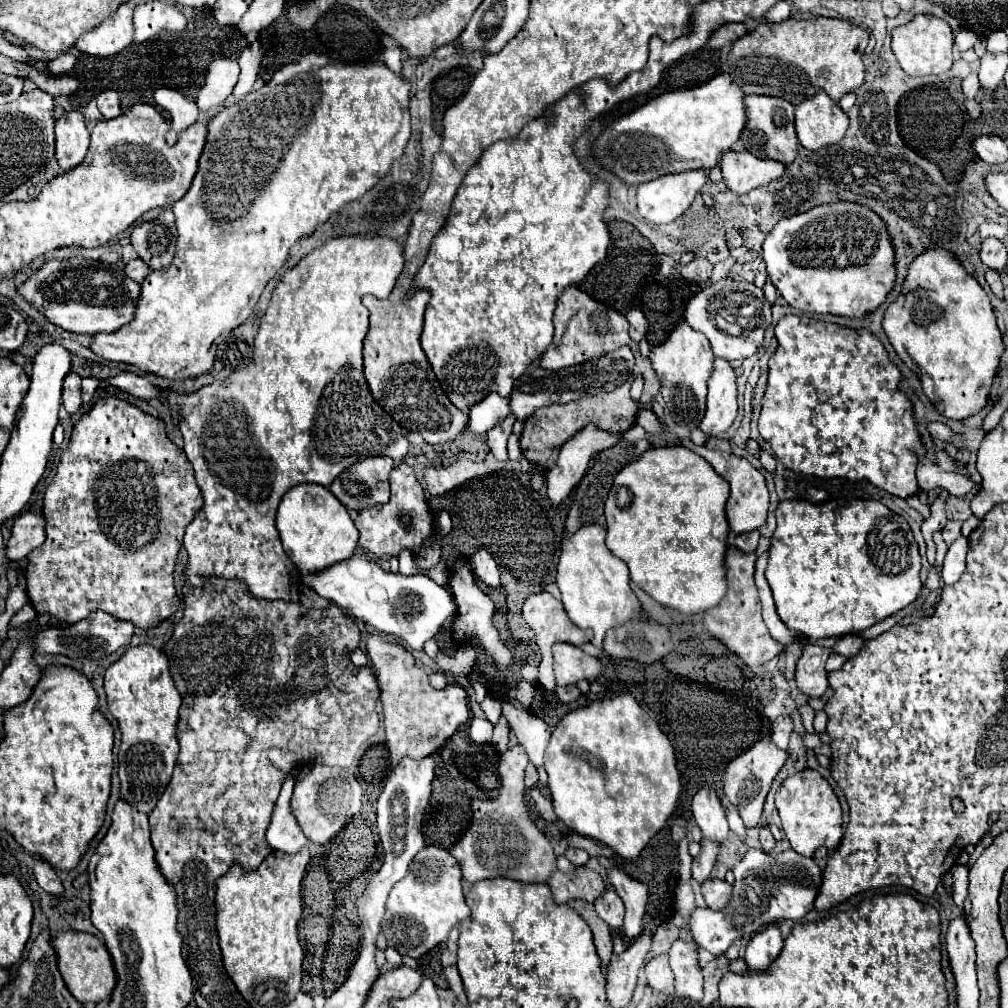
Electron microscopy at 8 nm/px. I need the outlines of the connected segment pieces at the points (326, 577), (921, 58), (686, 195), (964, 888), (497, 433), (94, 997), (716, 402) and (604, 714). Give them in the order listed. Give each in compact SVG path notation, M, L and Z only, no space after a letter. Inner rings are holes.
M430 535L424 539L420 551L414 557L416 567L420 573L416 575L402 575L384 571L374 559L370 559L366 553L356 553L350 559L336 563L334 567L318 573L318 575L306 575L304 583L310 585L320 597L326 597L334 601L338 607L342 607L350 617L356 621L372 625L376 631L384 635L392 635L400 643L406 643L414 651L422 651L424 643L436 637L438 631L444 629L446 621L452 619L456 613L456 605L448 593L446 587L434 583L424 571L436 567L442 561L442 545L438 535ZM402 599L418 599L418 611L414 615L402 615Z
M914 15L910 23L892 31L892 51L896 53L902 69L912 75L940 75L950 71L953 65L952 49L954 36L950 25L934 15Z
M686 171L686 173L666 175L666 177L646 181L642 185L638 185L638 191L636 191L638 211L650 223L658 223L658 225L660 223L672 223L676 217L680 217L692 205L694 195L702 189L704 183L706 183L704 171Z
M963 865L954 866L958 867L953 867L951 869L951 874L953 876L952 898L958 907L963 908L964 901L968 896L968 869Z
M498 423L496 427L492 427L486 437L488 437L488 449L490 449L490 453L492 453L498 461L506 461L506 459L508 459L508 455L506 455L506 443L508 443L510 433L504 433L504 431L500 429L500 425L502 425L502 423Z
M58 931L54 935L54 947L58 953L58 969L64 977L66 987L80 1003L102 1003L110 1001L110 995L116 987L116 971L114 963L110 959L110 953L106 951L106 945L96 939L90 933L78 933L78 931Z
M726 359L714 361L714 371L708 381L708 399L706 415L700 423L700 429L706 437L722 435L734 421L736 405L736 377Z
M632 695L600 699L590 703L588 707L568 713L552 733L550 745L544 755L544 767L548 771L552 807L558 819L568 829L608 845L624 859L636 859L640 855L650 839L666 825L682 793L680 771L676 767L676 755L668 737ZM614 771L622 773L624 787L616 795L608 795L604 783Z

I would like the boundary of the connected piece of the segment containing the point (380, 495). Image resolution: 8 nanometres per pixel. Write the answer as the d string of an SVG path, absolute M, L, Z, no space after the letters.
M374 457L354 463L334 479L330 491L338 501L344 503L350 511L364 511L370 507L378 507L388 503L390 499L390 471L394 469L394 461L386 457Z

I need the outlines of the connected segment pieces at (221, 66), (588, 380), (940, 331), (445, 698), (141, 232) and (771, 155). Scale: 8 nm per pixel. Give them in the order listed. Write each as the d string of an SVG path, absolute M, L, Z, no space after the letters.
M216 59L208 65L206 81L198 91L198 109L208 111L220 107L232 95L234 85L238 83L238 61L234 59Z
M620 347L612 353L606 353L602 357L596 357L588 363L560 369L560 371L548 371L542 367L532 369L530 373L524 373L514 381L514 389L510 393L510 411L516 415L518 421L524 421L530 417L538 407L548 407L554 403L570 403L576 399L584 399L588 395L598 395L604 391L614 391L624 381L630 381L634 369L634 355L628 347Z
M926 247L914 257L902 293L888 305L882 327L896 351L902 347L908 351L908 365L922 379L924 393L944 417L968 419L986 405L1004 343L986 291L950 251Z
M368 635L366 639L366 649L372 659L378 683L380 683L380 701L382 701L382 713L384 713L384 727L386 727L386 745L388 745L388 769L394 769L394 763L398 759L410 757L410 759L424 759L430 757L432 753L438 753L444 747L446 739L440 739L438 731L456 731L462 723L468 721L468 707L466 707L466 691L450 683L442 691L436 691L428 683L426 669L418 667L414 657L400 645L378 637L378 635Z
M170 209L162 211L158 219L146 221L134 227L130 241L140 259L144 259L150 269L166 269L174 259L176 249L176 219Z
M746 95L746 111L748 123L742 133L742 143L746 151L760 159L774 159L784 165L790 165L798 153L798 139L794 131L794 107L792 103L778 97L764 95Z

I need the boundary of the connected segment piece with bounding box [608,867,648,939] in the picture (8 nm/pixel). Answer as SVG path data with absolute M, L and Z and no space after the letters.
M616 867L608 869L608 881L626 905L626 919L624 919L622 933L628 939L634 939L642 933L642 921L648 905L648 891L640 881L628 877L624 871Z

